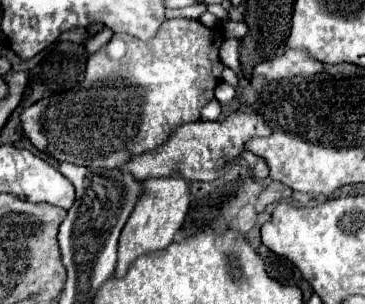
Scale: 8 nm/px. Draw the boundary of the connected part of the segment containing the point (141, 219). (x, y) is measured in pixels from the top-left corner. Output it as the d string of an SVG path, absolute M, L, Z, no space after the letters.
M170 176L170 178L154 178L154 180L144 180L144 194L138 200L134 212L130 214L126 226L122 228L120 234L120 242L118 242L118 264L116 264L116 272L114 276L124 276L126 270L130 268L130 264L146 254L146 252L154 252L154 250L162 250L166 248L174 234L178 232L178 228L184 222L184 216L188 212L190 206L190 186L178 176Z

